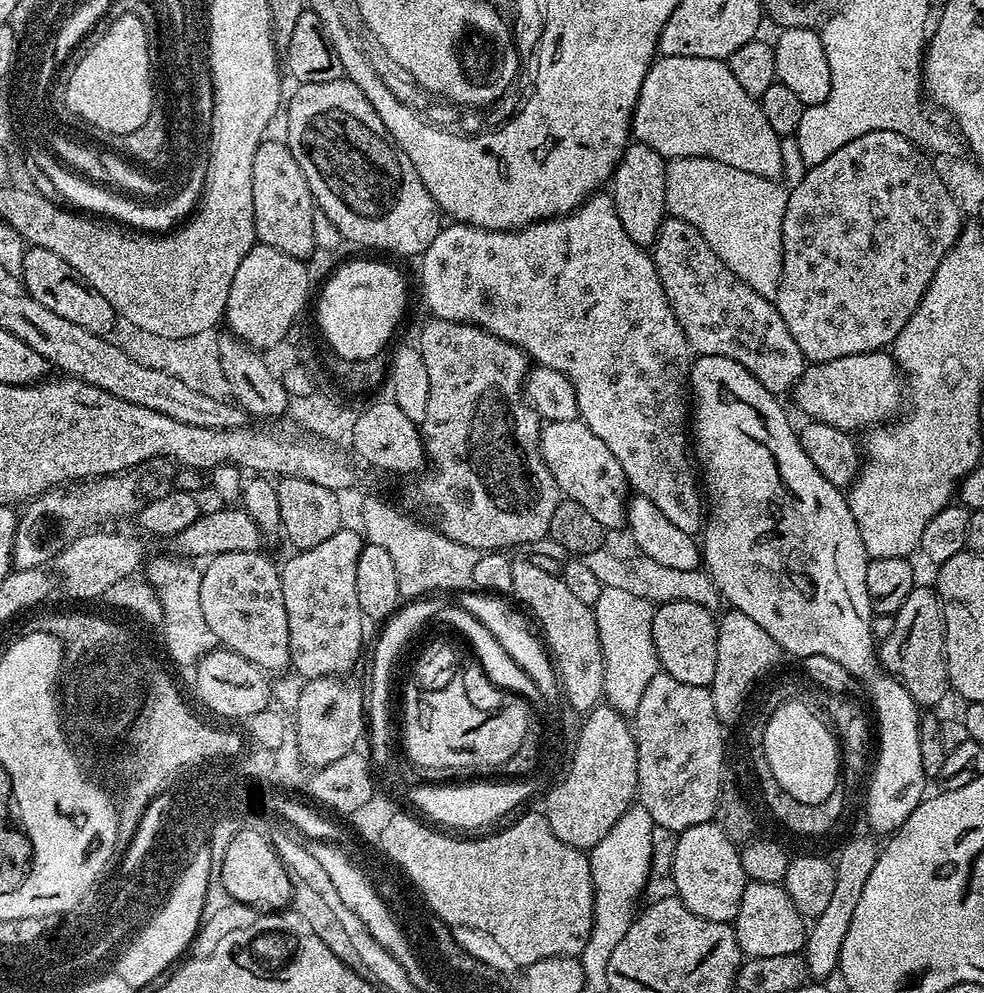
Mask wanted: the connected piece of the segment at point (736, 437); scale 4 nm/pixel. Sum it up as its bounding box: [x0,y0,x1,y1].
[690,356,926,834]

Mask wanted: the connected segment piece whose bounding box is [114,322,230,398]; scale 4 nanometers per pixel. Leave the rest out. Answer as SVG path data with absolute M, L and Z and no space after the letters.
M122 322L117 325L115 339L121 350L140 366L162 370L164 374L174 374L186 385L208 397L225 397L229 393L228 379L221 368L218 347L219 331L216 328L204 330L187 338L163 338L142 330L133 324Z

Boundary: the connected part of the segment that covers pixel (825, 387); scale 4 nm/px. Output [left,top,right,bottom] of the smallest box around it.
[790,351,902,434]

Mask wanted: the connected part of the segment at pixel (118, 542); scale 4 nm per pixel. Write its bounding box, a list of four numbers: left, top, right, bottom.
[54,530,145,600]

